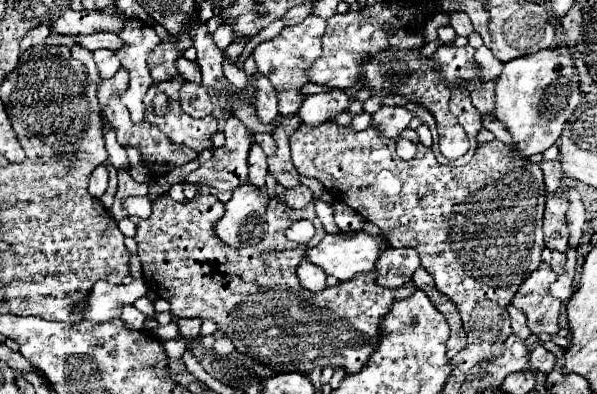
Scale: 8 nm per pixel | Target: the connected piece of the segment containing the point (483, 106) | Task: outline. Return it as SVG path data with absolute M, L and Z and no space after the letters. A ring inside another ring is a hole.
M492 79L488 83L468 83L470 95L472 95L472 103L482 113L482 117L490 115L492 119L496 119L496 115L494 115L494 97L496 97L494 89L496 89L496 81L498 79Z

